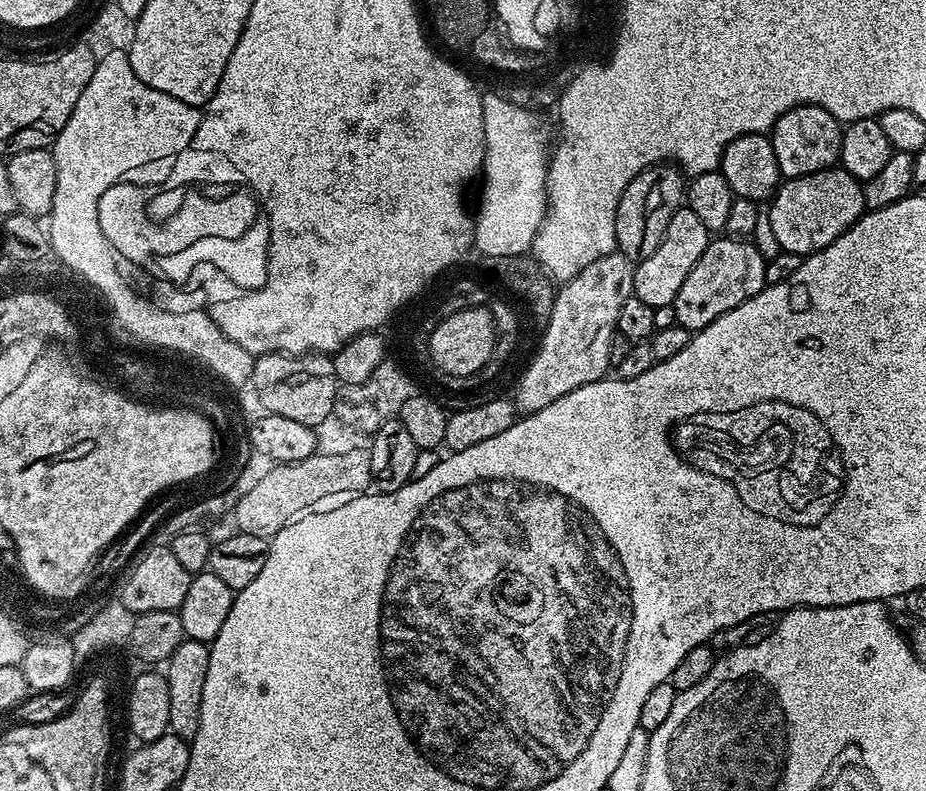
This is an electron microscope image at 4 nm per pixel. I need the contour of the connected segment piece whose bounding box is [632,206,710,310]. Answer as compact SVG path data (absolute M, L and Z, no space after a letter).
M681 206L670 218L670 226L666 226L666 234L662 242L658 242L658 250L650 254L650 258L639 261L632 273L632 295L642 298L646 306L657 310L671 309L674 298L678 298L678 290L682 290L682 282L686 282L686 274L694 270L694 262L702 258L710 239L706 226L694 215L694 210Z

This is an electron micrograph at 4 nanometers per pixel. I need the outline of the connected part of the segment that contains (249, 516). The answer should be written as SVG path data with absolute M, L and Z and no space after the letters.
M364 446L346 454L319 453L302 462L272 464L251 491L242 494L234 511L235 527L246 534L271 538L278 530L298 522L298 518L350 502L356 496L365 495L372 487L370 451Z

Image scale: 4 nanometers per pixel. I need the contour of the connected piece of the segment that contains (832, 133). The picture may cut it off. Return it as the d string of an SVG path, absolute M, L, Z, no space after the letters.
M803 104L794 106L794 110L786 110L786 114L782 114L778 122L774 122L770 133L781 177L793 180L833 167L840 158L843 133L841 121L836 120L830 110L822 110L822 106Z

